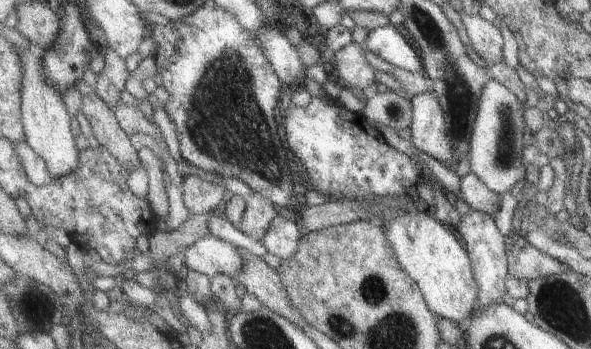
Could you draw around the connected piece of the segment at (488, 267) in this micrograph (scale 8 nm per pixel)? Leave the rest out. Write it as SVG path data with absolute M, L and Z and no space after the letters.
M470 211L460 217L457 231L468 250L473 272L480 286L480 298L476 302L476 308L484 309L495 303L503 303L504 296L509 294L506 287L508 275L506 236L499 232L494 216L483 211Z

